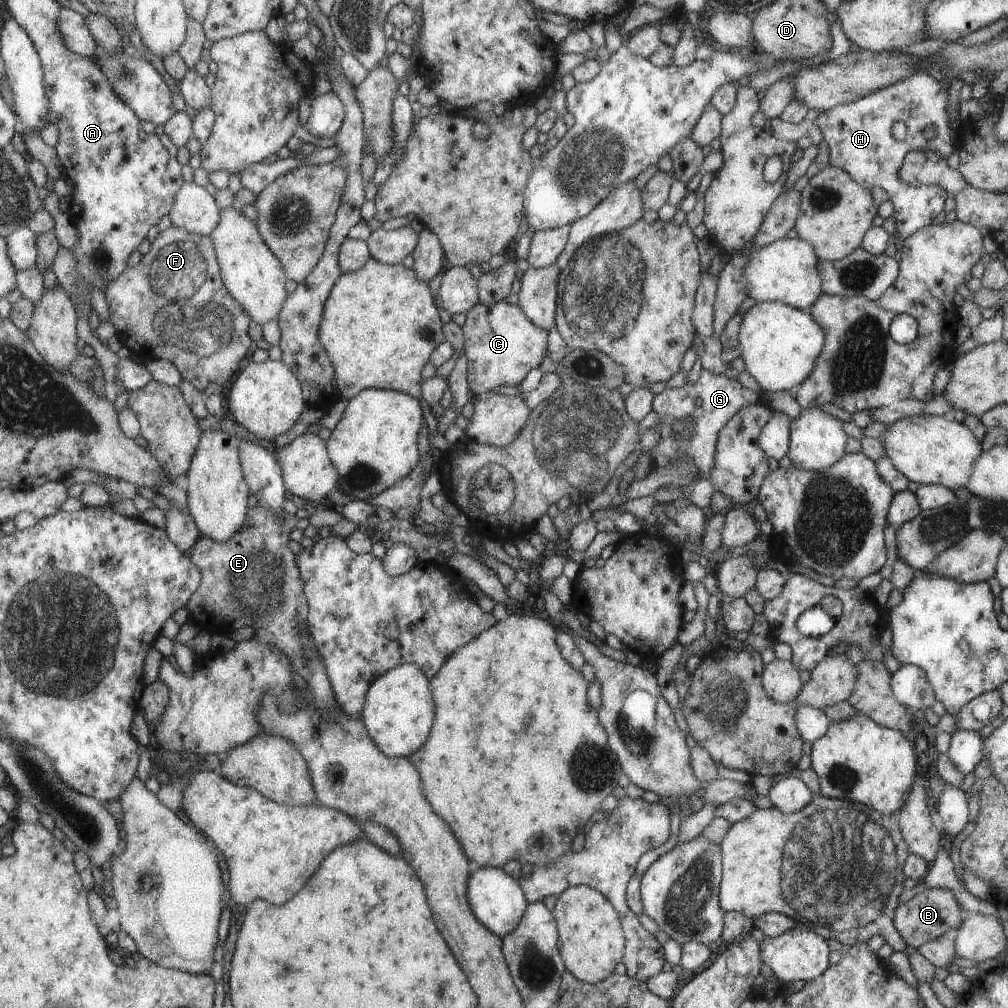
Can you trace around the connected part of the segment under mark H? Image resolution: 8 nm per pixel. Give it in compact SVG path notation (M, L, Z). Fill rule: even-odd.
M926 72L908 73L904 77L898 77L890 86L883 86L882 89L873 90L870 94L865 94L857 100L833 106L830 110L821 111L817 114L813 124L821 133L822 144L829 150L829 165L841 168L851 176L851 179L859 186L870 190L873 187L881 188L889 196L889 201L893 205L893 219L896 227L898 241L904 241L915 230L921 226L928 226L932 220L943 211L944 202L948 193L939 184L919 184L909 186L907 182L902 182L899 178L900 169L907 154L913 150L919 152L935 152L941 160L946 160L947 156L954 151L953 138L949 136L948 115L947 115L947 88L941 80L929 76ZM901 121L905 124L906 134L902 140L895 139L890 130L895 122ZM930 125L935 128L936 136L933 140L925 140L923 128Z

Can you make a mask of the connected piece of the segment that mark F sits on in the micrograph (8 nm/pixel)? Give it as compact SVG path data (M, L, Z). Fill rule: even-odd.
M172 225L159 231L147 253L140 256L133 267L127 266L105 295L110 306L110 322L117 326L122 346L143 363L155 359L171 362L197 391L202 392L209 383L223 386L240 368L239 364L251 346L247 334L250 315L226 290L214 254L213 240L208 235L186 232Z

